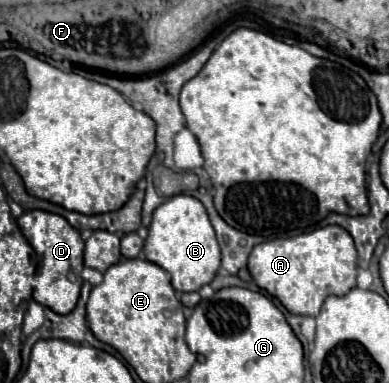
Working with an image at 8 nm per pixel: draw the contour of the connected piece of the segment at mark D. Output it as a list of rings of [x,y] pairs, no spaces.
[[[33,209],[25,211],[19,219],[19,227],[25,235],[25,239],[31,243],[35,253],[41,257],[41,265],[35,273],[35,289],[33,289],[33,299],[39,301],[41,305],[53,309],[55,313],[69,313],[75,307],[75,301],[79,299],[81,291],[81,269],[83,269],[83,249],[85,243],[79,235],[77,229],[73,229],[65,217]]]

